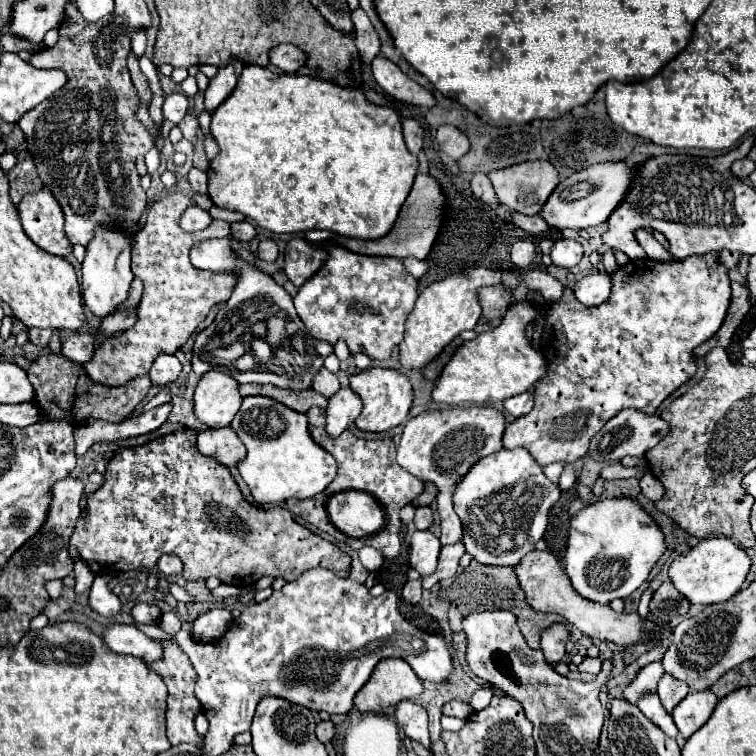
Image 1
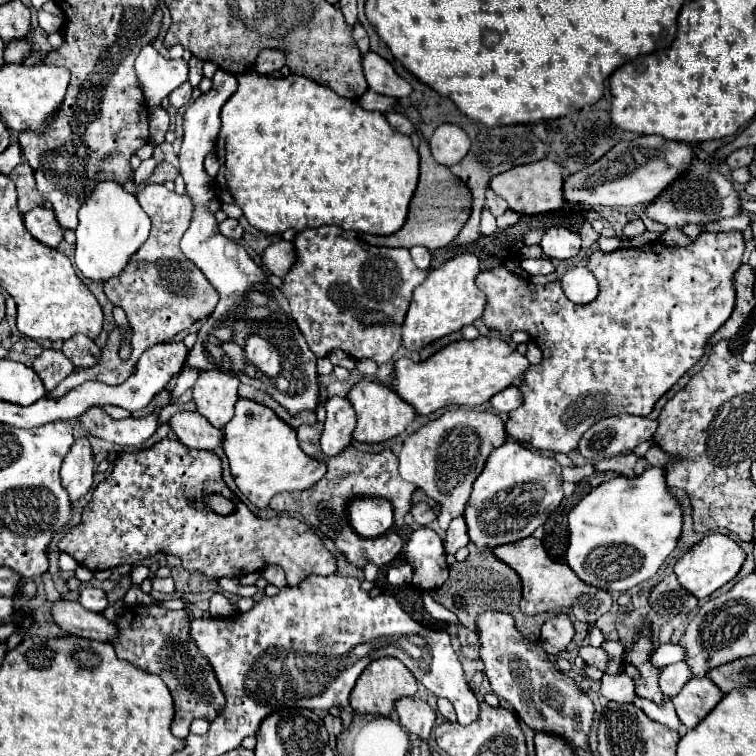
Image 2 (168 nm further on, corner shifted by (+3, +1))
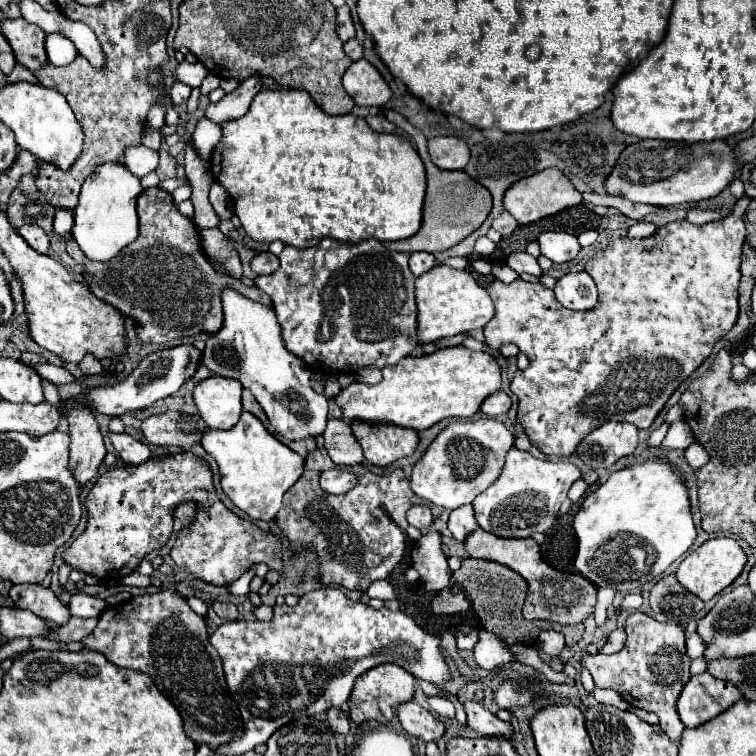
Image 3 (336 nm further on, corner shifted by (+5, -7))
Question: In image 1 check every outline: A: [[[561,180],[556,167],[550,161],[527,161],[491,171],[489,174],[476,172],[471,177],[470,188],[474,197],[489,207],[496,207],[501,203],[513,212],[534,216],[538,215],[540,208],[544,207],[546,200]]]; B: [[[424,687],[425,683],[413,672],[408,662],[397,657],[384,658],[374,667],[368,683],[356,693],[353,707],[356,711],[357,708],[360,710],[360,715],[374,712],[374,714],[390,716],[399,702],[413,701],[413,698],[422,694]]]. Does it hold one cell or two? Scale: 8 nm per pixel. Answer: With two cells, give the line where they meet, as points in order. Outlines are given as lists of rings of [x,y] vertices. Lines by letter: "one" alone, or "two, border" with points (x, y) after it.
A: two, border (487, 174), (493, 187), (493, 192), (499, 202)
B: one

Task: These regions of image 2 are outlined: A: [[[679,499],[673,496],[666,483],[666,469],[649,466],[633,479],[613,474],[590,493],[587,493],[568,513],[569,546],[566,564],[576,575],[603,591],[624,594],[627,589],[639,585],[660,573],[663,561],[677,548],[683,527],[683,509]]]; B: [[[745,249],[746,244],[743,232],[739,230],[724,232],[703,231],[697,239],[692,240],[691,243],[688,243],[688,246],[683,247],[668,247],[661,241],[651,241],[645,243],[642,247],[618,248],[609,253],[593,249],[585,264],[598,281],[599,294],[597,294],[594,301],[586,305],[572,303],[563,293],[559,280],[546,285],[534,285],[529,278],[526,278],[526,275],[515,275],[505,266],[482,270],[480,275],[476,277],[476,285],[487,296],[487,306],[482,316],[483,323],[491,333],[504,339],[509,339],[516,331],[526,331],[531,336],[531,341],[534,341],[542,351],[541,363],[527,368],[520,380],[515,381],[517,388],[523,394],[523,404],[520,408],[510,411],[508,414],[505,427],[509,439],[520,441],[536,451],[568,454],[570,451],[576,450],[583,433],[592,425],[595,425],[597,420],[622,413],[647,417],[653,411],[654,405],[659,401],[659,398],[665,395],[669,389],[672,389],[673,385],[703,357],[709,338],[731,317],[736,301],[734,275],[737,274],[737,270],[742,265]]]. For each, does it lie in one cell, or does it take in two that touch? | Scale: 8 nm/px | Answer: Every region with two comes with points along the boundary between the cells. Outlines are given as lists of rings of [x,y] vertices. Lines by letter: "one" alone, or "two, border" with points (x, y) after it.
A: one
B: one

